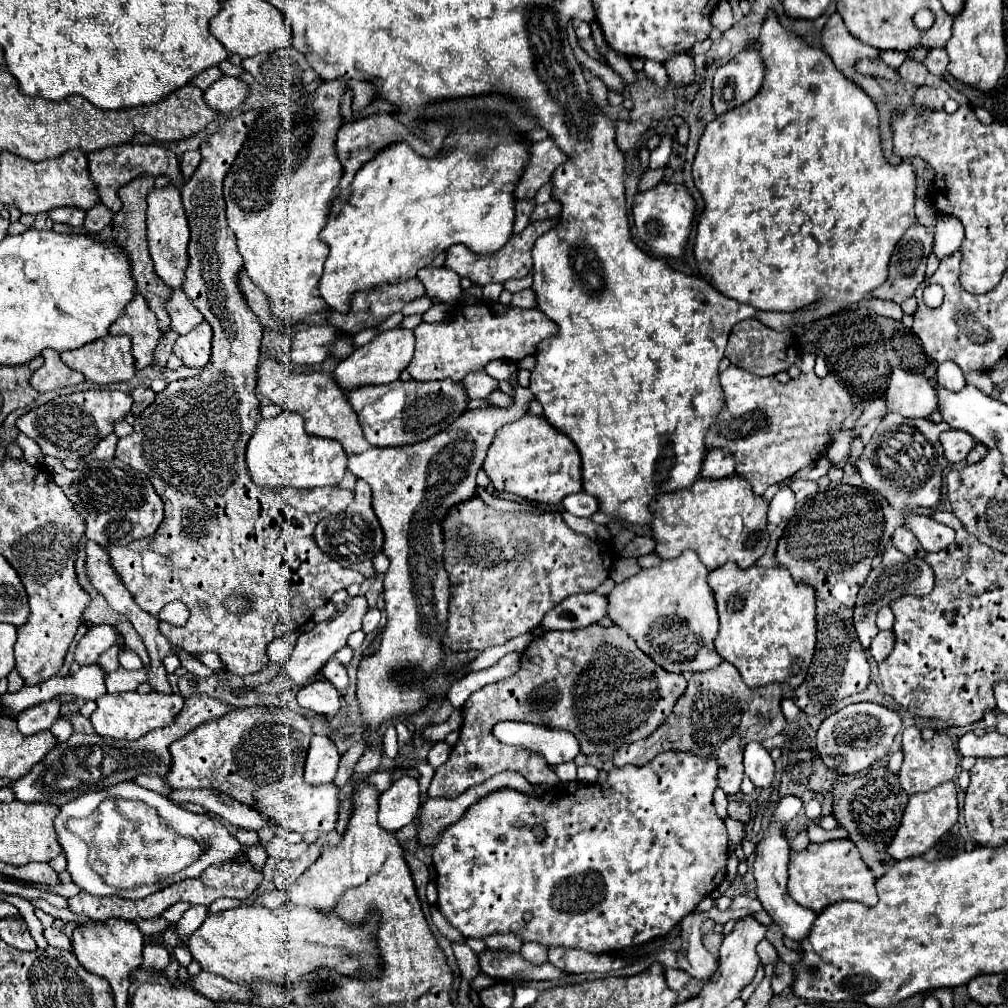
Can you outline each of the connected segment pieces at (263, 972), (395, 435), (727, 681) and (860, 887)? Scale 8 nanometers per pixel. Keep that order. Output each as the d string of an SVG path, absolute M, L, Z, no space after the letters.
M245 906L209 914L201 928L187 938L187 942L181 940L177 926L171 924L161 934L161 946L169 950L185 946L203 970L219 974L241 986L251 986L253 982L295 982L319 966L339 970L341 974L377 976L379 958L375 948L375 922L377 916L371 916L365 926L351 928L341 922L335 912L321 914L313 908L269 910Z
M395 380L379 386L361 386L345 390L351 408L359 414L365 438L373 446L403 446L421 442L439 430L445 430L459 414L467 410L469 396L463 382L439 380L439 382L417 382L417 380Z
M729 662L691 674L683 698L677 700L671 716L645 740L635 744L623 744L615 756L613 764L625 766L645 766L663 750L691 750L705 756L719 758L719 786L727 794L737 794L743 780L743 750L749 742L765 742L771 736L783 732L787 724L781 712L781 702L793 696L789 684L767 684L761 688L749 688L739 670Z
M847 838L809 844L803 852L791 852L787 894L797 904L813 910L815 914L821 914L827 906L839 900L857 900L865 906L877 904L875 876L871 874L871 870L867 870L867 864L861 860L857 846Z

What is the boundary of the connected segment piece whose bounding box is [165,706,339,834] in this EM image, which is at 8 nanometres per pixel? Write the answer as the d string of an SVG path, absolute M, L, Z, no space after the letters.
M251 706L203 722L171 744L173 768L165 782L171 788L219 790L299 834L315 830L315 810L319 810L319 832L333 830L339 810L339 790L333 784L307 786L303 782L303 764L313 736L311 720L297 712L295 716L289 714L271 710L269 706Z

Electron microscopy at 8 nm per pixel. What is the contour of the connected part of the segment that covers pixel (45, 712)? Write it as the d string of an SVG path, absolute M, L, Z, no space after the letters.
M53 698L49 702L41 702L33 708L19 712L17 718L15 718L19 732L25 734L25 736L31 736L31 734L49 730L59 716L59 708L61 708L61 702L57 698Z

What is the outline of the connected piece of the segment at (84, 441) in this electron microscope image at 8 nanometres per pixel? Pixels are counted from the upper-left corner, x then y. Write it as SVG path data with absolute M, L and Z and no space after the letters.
M85 390L59 396L43 406L29 410L17 420L17 428L23 434L31 436L41 446L45 456L55 456L59 460L77 460L87 456L97 446L97 442L101 442L107 434L113 432L113 424L125 418L125 414L131 410L131 404L131 396L121 390Z

